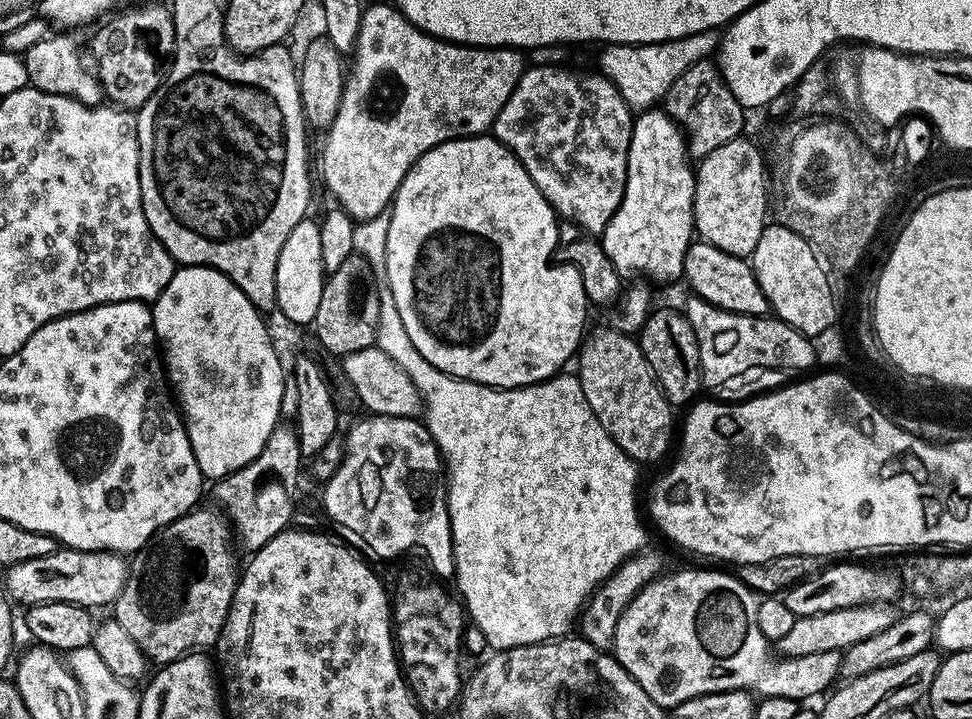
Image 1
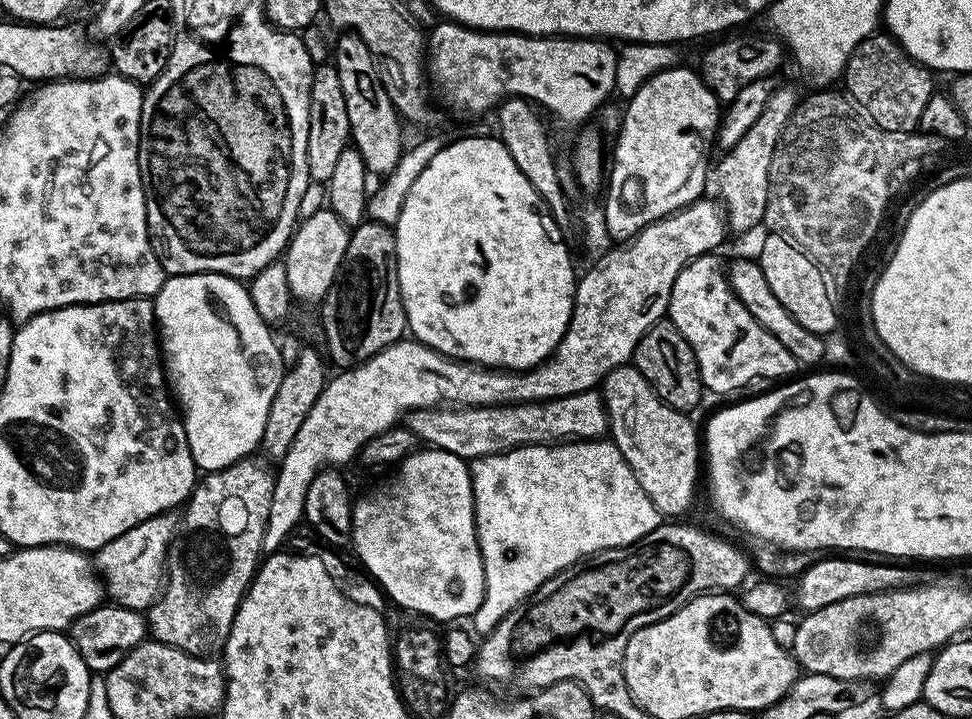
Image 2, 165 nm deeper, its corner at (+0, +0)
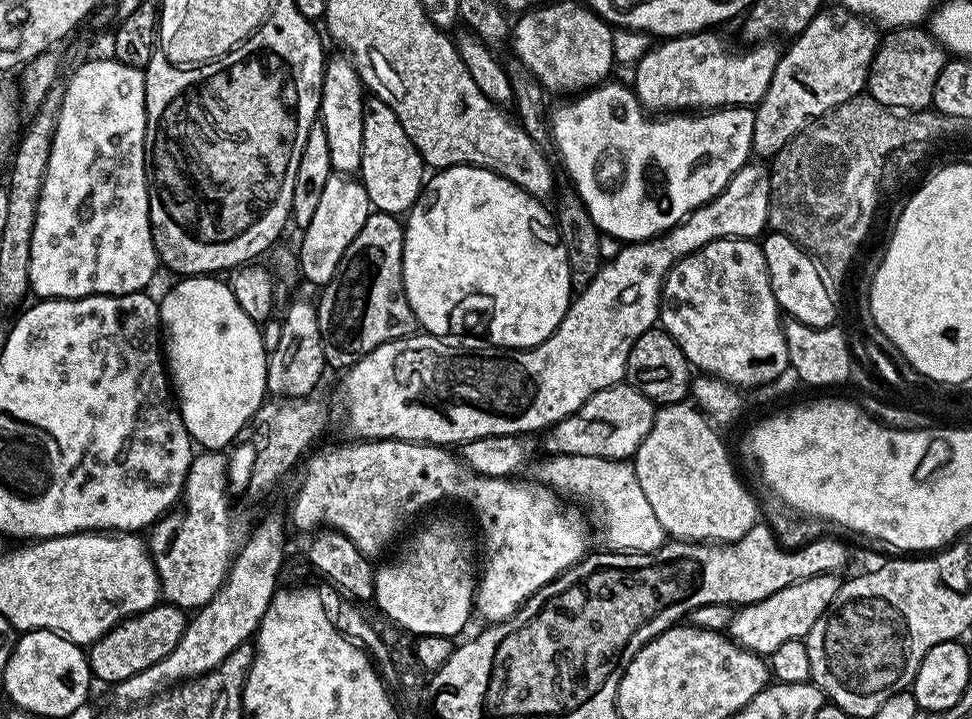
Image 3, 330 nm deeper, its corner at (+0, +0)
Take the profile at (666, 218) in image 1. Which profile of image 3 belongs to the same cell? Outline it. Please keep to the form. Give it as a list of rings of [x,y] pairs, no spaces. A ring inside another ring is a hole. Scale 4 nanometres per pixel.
[[[712,30],[689,32],[686,36],[665,39],[651,48],[636,64],[637,80],[634,91],[641,106],[652,114],[684,114],[689,110],[719,110],[725,106],[748,106],[759,102],[770,86],[770,78],[774,78],[781,49],[775,48],[775,43],[772,42],[756,42],[739,56],[716,34]]]

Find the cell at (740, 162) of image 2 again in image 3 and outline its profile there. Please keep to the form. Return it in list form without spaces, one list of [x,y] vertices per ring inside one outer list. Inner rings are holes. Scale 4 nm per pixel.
[[[833,6],[825,7],[802,30],[800,35],[791,41],[792,44],[780,53],[780,61],[774,70],[774,78],[770,78],[770,86],[766,94],[755,105],[754,138],[752,150],[757,157],[771,158],[781,152],[807,124],[813,124],[822,114],[842,106],[842,102],[850,102],[850,98],[861,95],[868,87],[868,71],[870,62],[880,45],[881,33],[873,21],[857,16],[854,12]]]

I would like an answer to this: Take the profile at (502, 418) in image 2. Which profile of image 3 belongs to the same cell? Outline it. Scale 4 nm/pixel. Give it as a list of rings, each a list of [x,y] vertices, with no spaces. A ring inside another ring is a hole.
[[[621,382],[606,390],[598,390],[578,411],[553,424],[543,437],[544,444],[552,454],[627,461],[635,457],[638,446],[642,446],[646,434],[650,434],[657,411],[657,405],[646,398],[646,394]]]

